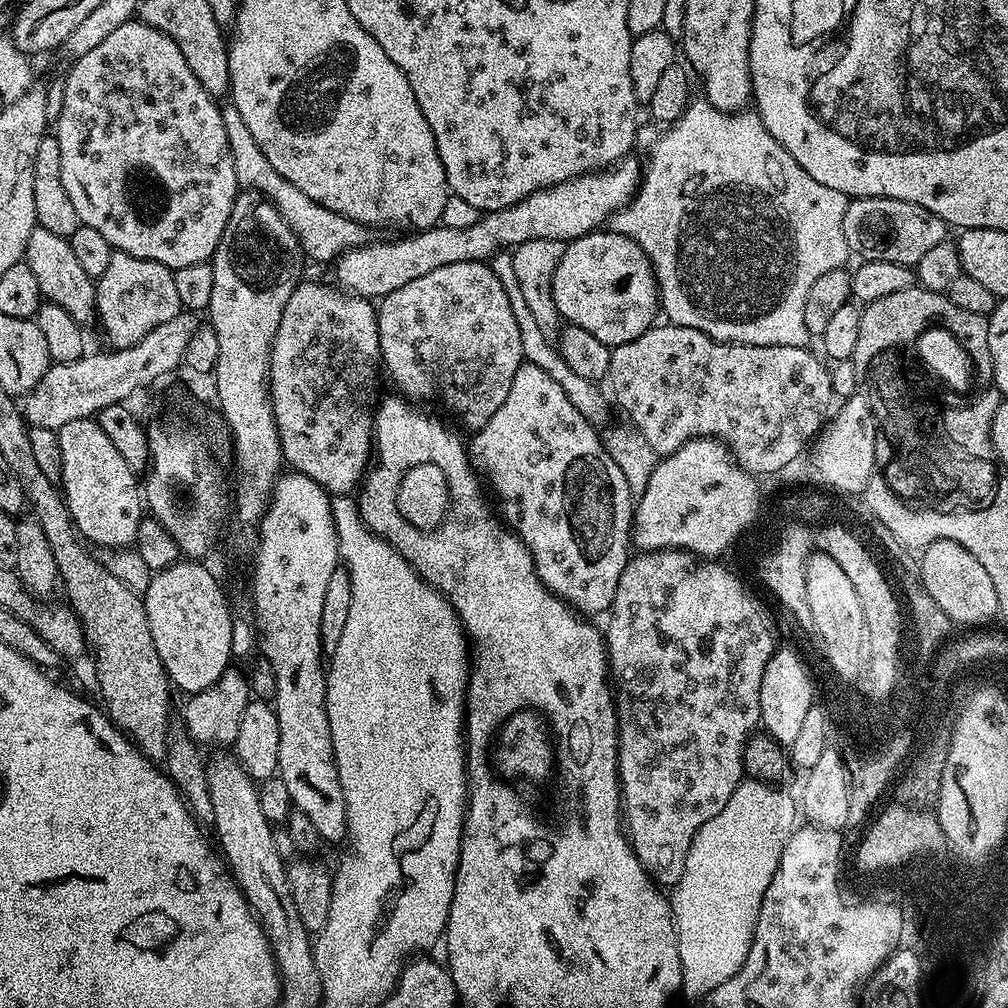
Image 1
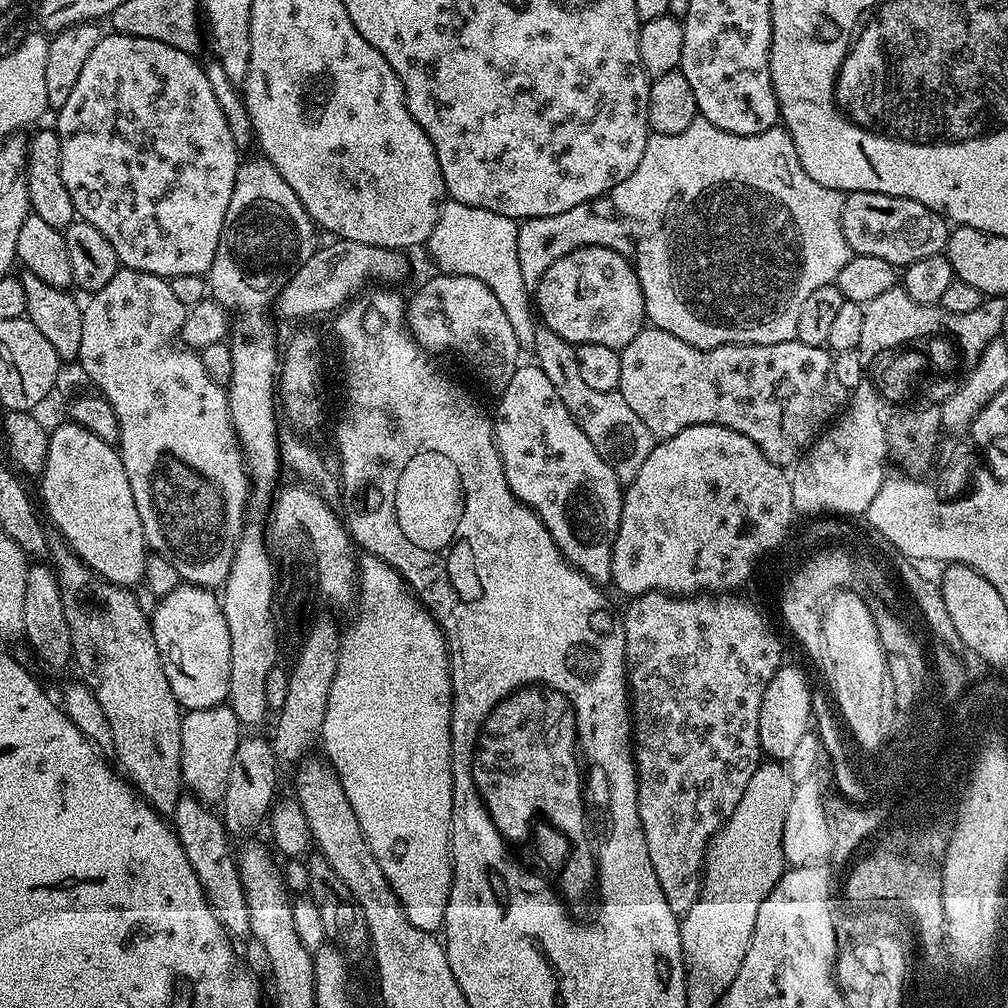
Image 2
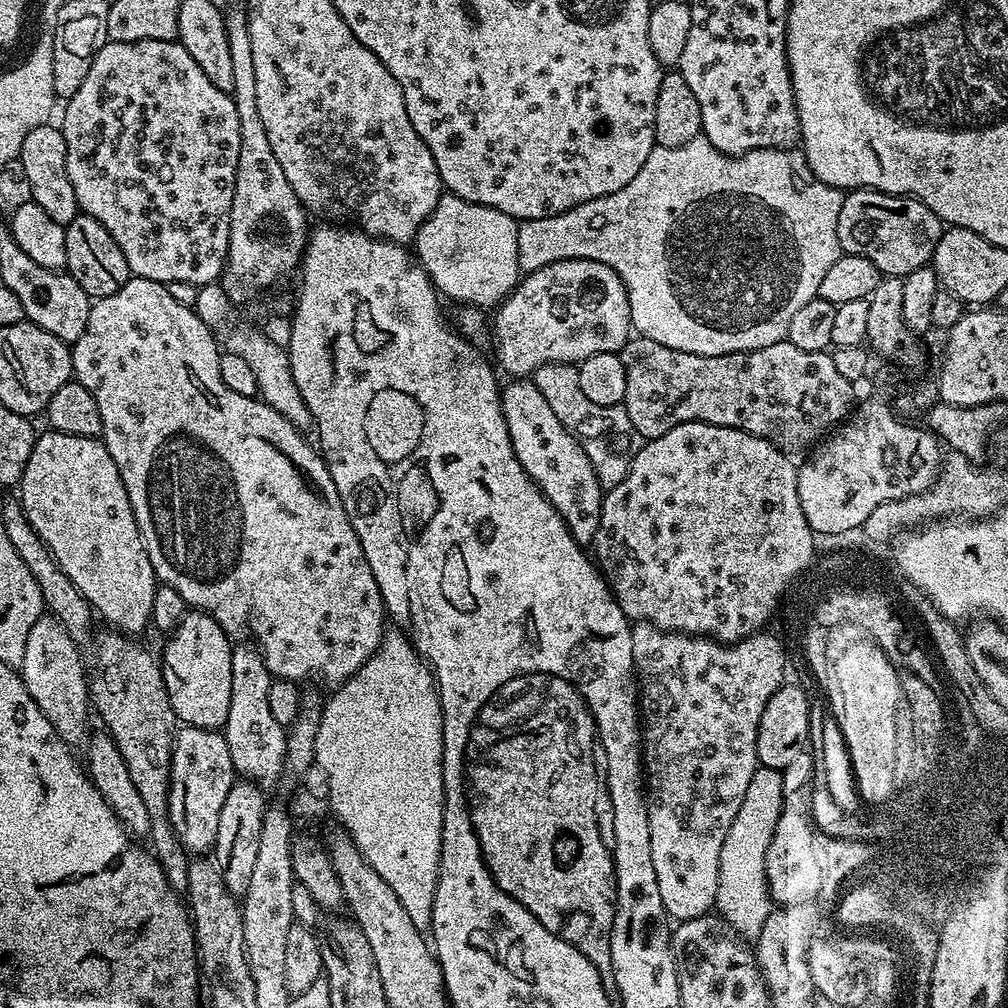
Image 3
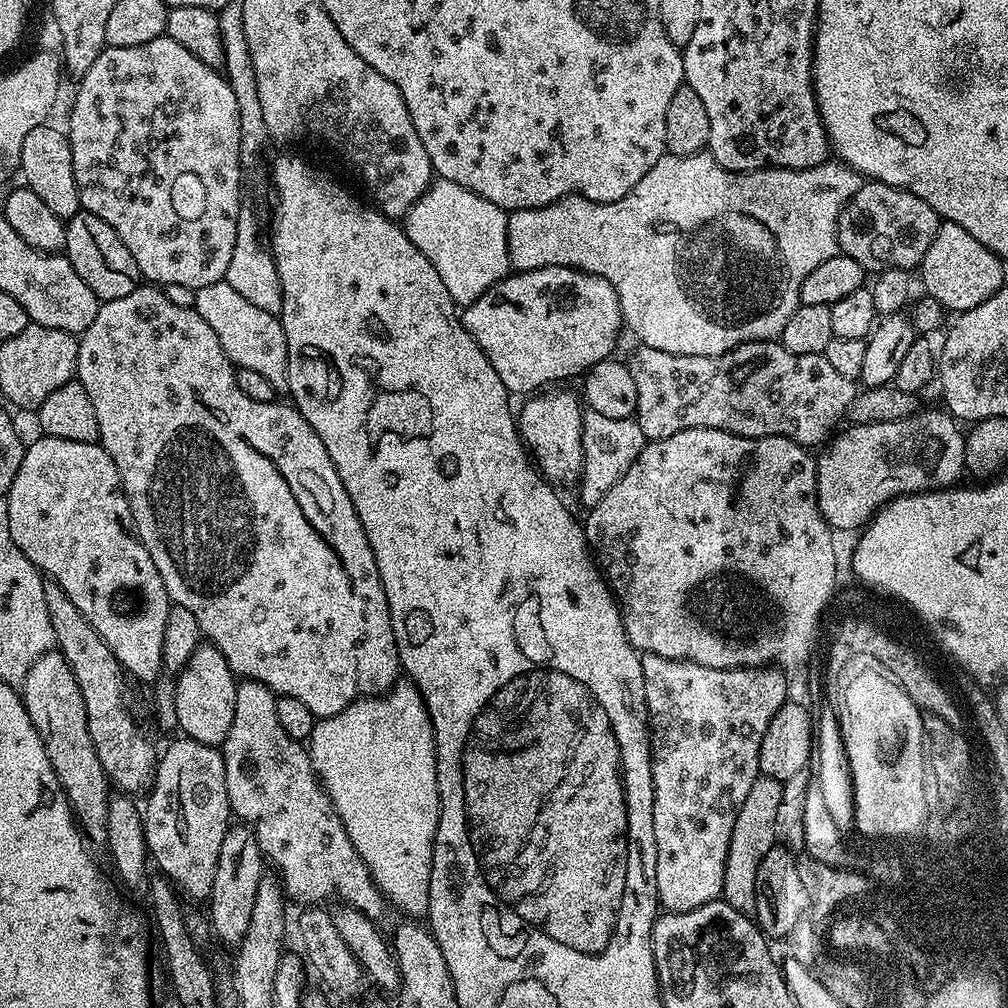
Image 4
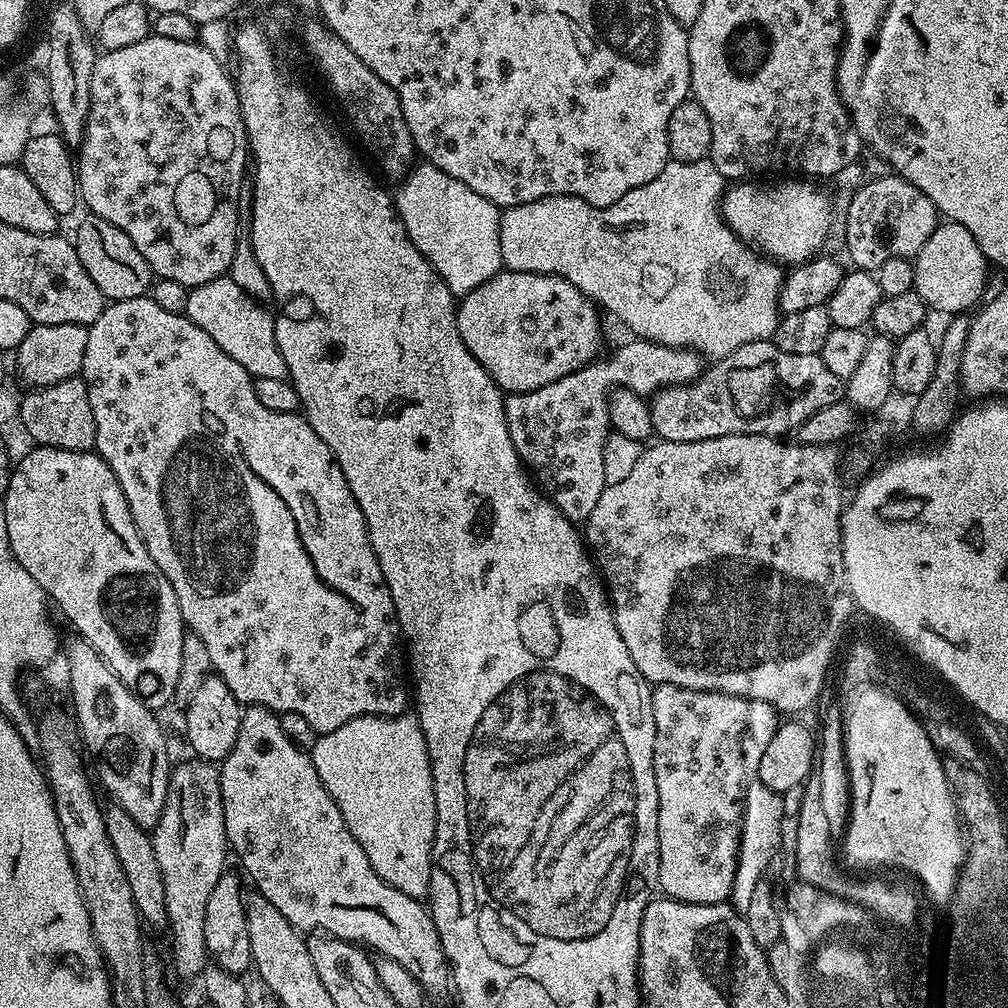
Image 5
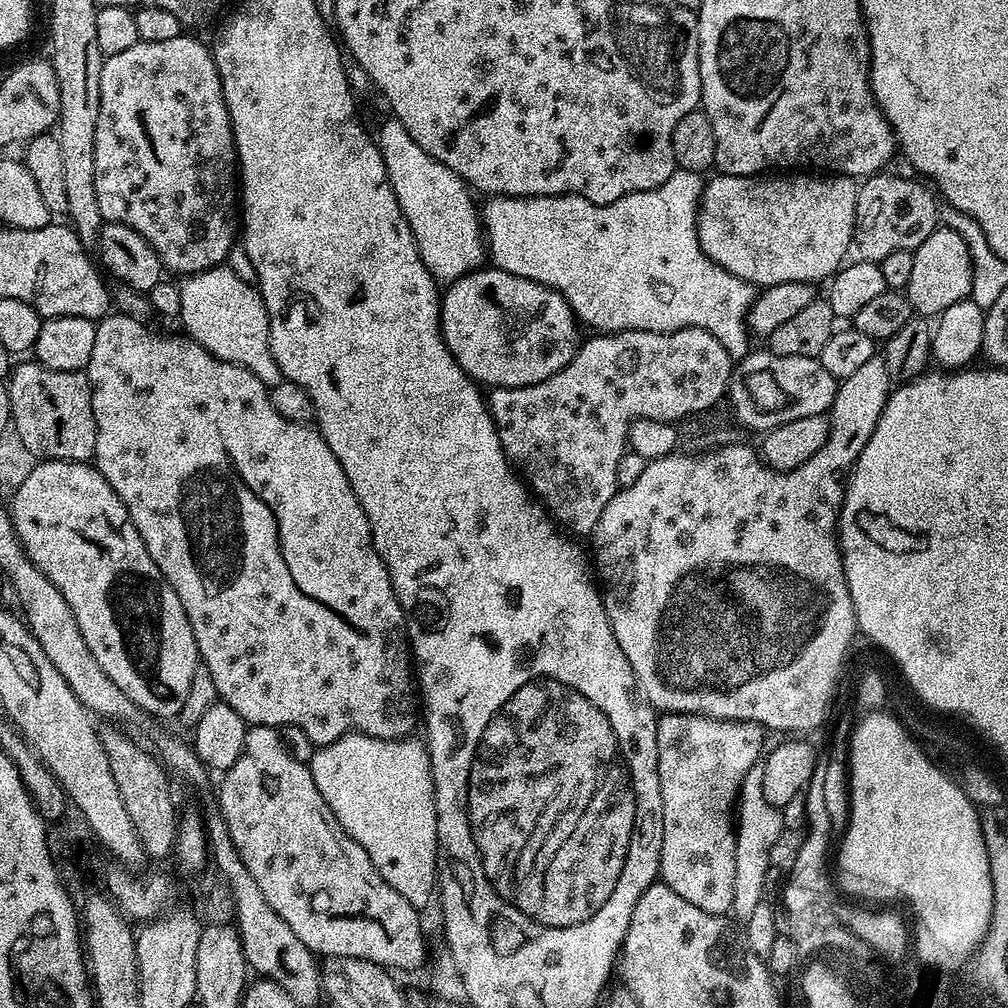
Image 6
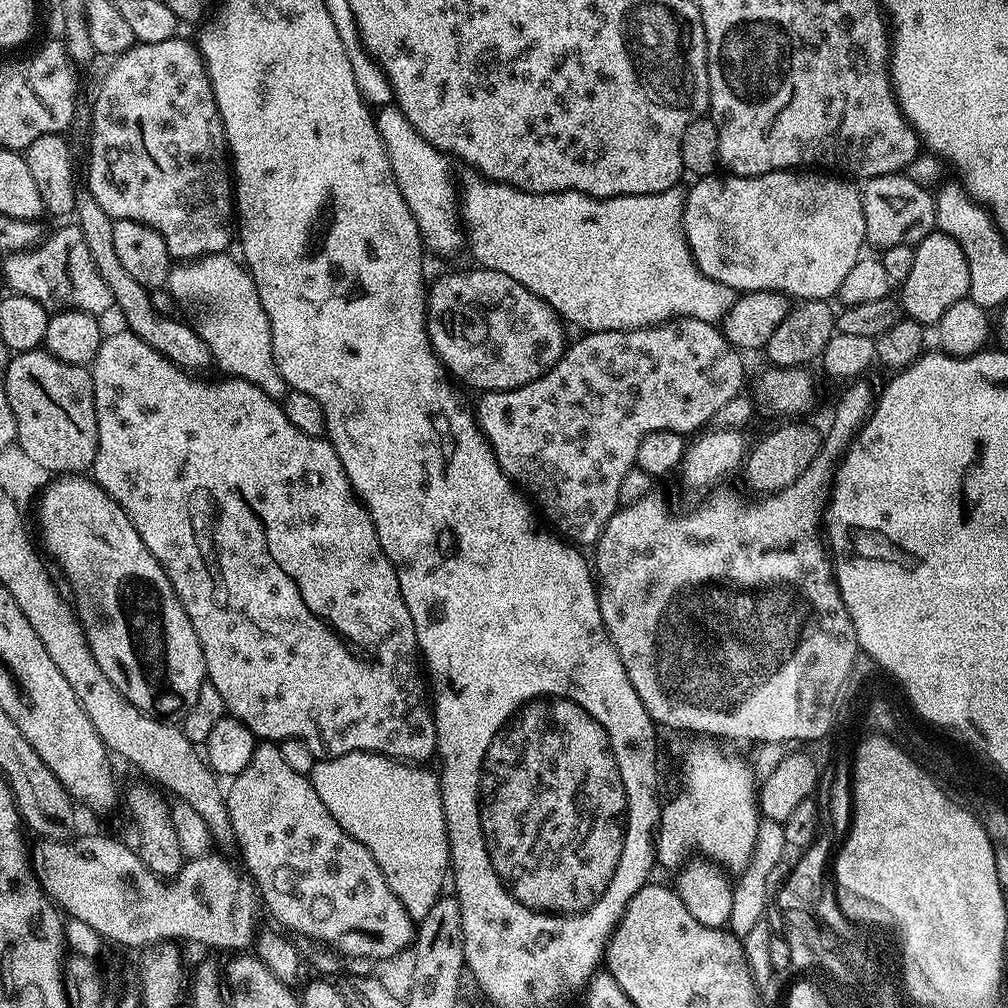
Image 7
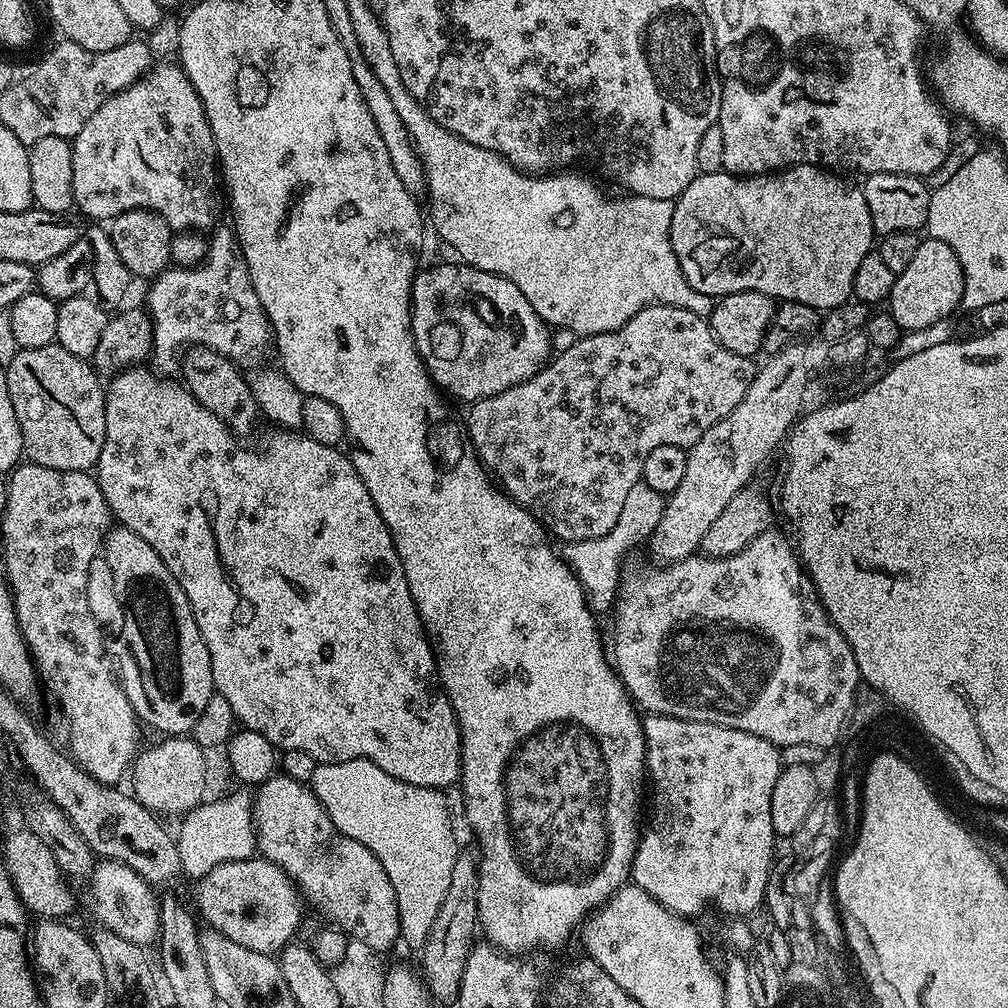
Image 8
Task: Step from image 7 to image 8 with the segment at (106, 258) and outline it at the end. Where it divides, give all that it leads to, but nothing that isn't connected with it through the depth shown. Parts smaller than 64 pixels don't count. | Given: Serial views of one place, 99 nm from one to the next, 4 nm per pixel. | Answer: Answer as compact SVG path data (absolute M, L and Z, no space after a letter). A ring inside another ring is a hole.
M195 345L183 357L182 372L183 368L185 387L200 404L223 421L233 435L243 438L253 430L256 418L259 419L260 416L257 400L247 377L240 374L241 369L232 360L217 354L216 351Z

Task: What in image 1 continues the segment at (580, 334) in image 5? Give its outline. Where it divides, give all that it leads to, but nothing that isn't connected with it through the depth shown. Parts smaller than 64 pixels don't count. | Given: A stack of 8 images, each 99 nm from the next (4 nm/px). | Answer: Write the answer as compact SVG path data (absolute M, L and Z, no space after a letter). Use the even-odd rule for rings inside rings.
M597 230L589 232L587 236L580 236L576 240L569 240L564 245L564 253L561 256L561 261L558 262L557 269L554 270L553 276L553 300L559 310L561 316L568 324L578 326L582 330L586 330L590 334L594 334L594 338L598 338L598 342L615 346L625 344L634 338L638 338L648 328L653 327L657 323L658 309L660 308L660 290L656 286L656 275L652 269L652 263L646 258L646 254L642 250L642 246L638 246L638 242L634 242L630 238L626 238L622 234L611 230Z

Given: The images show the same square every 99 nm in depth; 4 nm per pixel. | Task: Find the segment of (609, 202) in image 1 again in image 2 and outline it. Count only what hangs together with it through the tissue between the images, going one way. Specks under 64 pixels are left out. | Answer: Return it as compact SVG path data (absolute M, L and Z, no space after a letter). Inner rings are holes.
M339 238L333 244L317 247L316 253L282 286L276 298L275 311L280 311L288 320L302 320L319 312L335 313L349 300L360 295L369 286L400 286L408 276L408 260L398 248L366 246L366 242L350 242Z

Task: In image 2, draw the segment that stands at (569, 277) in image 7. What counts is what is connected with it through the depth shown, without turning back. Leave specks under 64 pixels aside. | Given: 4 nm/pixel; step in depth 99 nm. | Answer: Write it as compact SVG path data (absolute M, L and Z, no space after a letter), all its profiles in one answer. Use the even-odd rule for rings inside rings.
M697 118L686 126L680 134L658 134L652 132L646 142L646 150L642 150L642 162L638 162L638 170L626 178L626 182L618 182L611 192L599 196L597 200L588 200L585 204L574 206L574 210L566 210L553 216L539 216L520 224L518 230L518 266L522 270L522 282L535 286L542 274L550 270L550 266L558 258L570 254L584 246L602 246L613 248L631 261L632 268L642 288L644 314L647 323L654 328L661 328L674 338L682 338L682 342L690 342L695 348L717 348L723 344L766 344L764 336L785 336L788 340L796 339L798 330L798 314L805 304L806 298L818 290L818 286L826 286L838 278L838 270L846 266L848 259L854 254L846 242L846 234L842 234L842 210L845 193L833 188L823 188L806 170L802 170L802 162L794 150L794 142L783 127L777 126L757 136L739 136L726 130L718 130L708 120Z

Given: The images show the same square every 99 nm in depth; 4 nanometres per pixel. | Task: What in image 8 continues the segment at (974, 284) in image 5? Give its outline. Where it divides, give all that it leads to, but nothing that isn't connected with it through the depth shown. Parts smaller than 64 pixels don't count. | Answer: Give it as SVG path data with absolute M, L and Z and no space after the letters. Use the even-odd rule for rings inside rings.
M924 238L906 270L896 274L886 308L904 332L927 332L935 329L939 320L946 319L952 311L960 308L963 293L964 275L958 262L958 254L954 254L954 250L946 246L946 242Z

